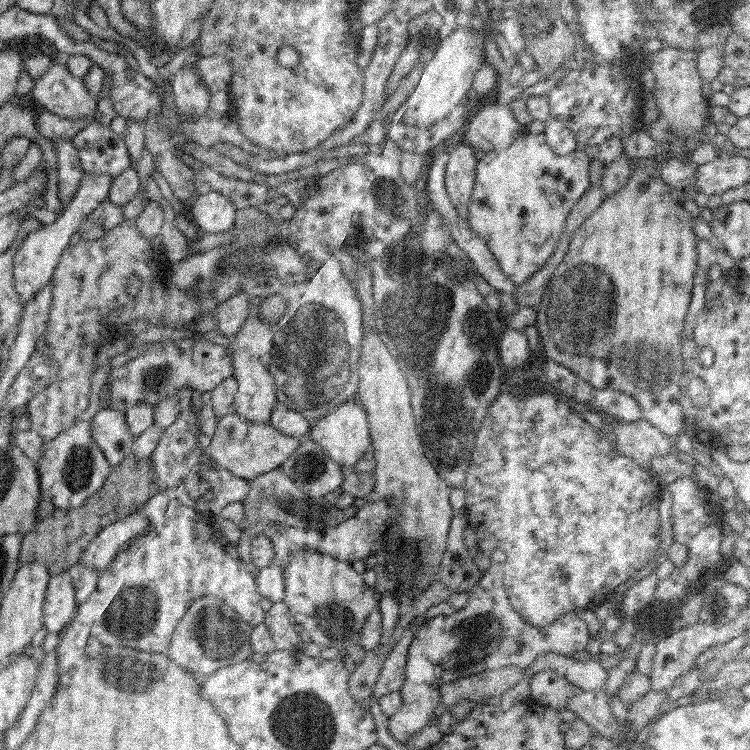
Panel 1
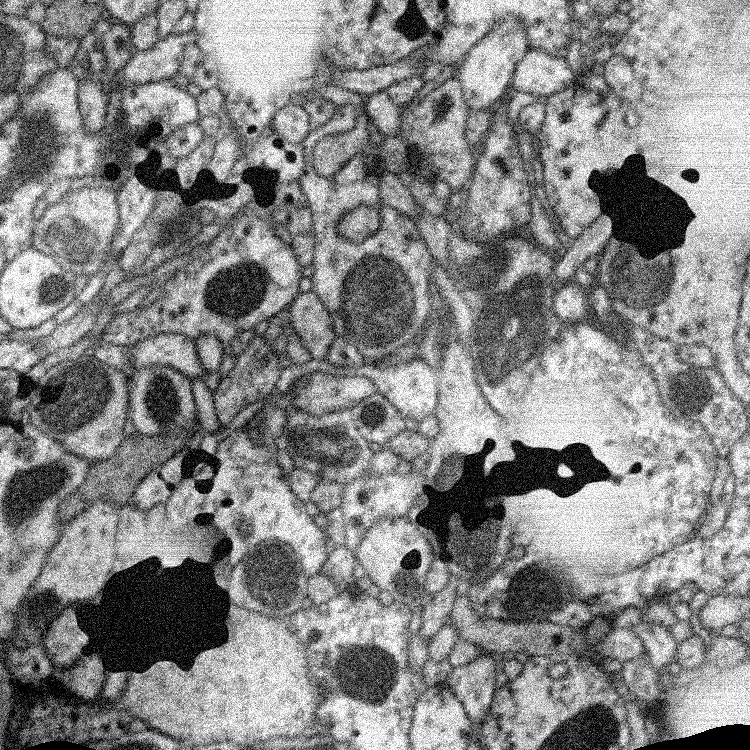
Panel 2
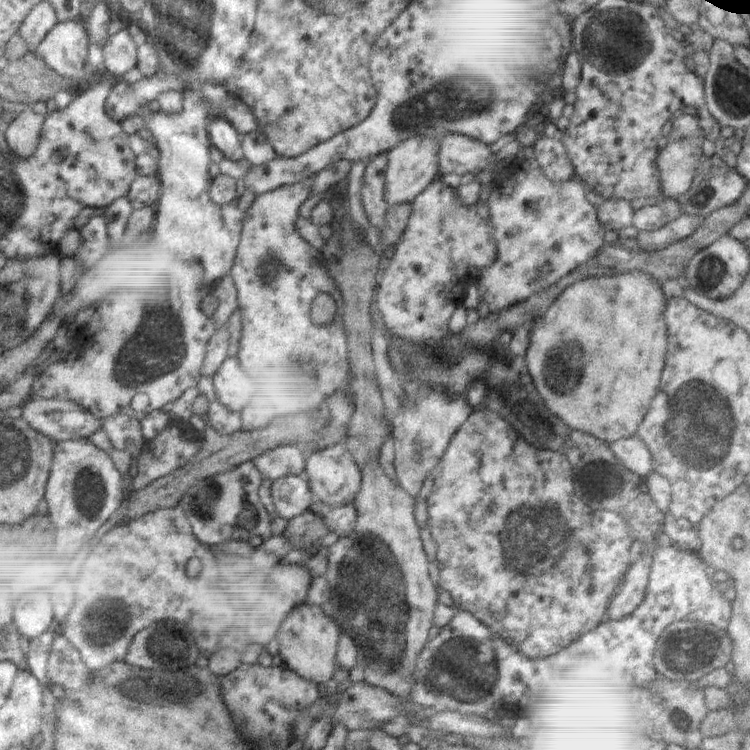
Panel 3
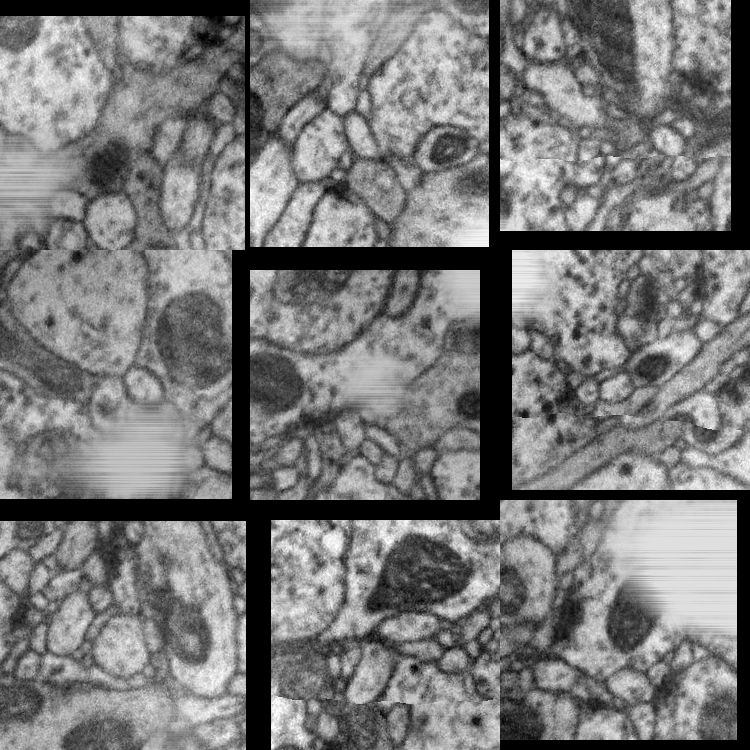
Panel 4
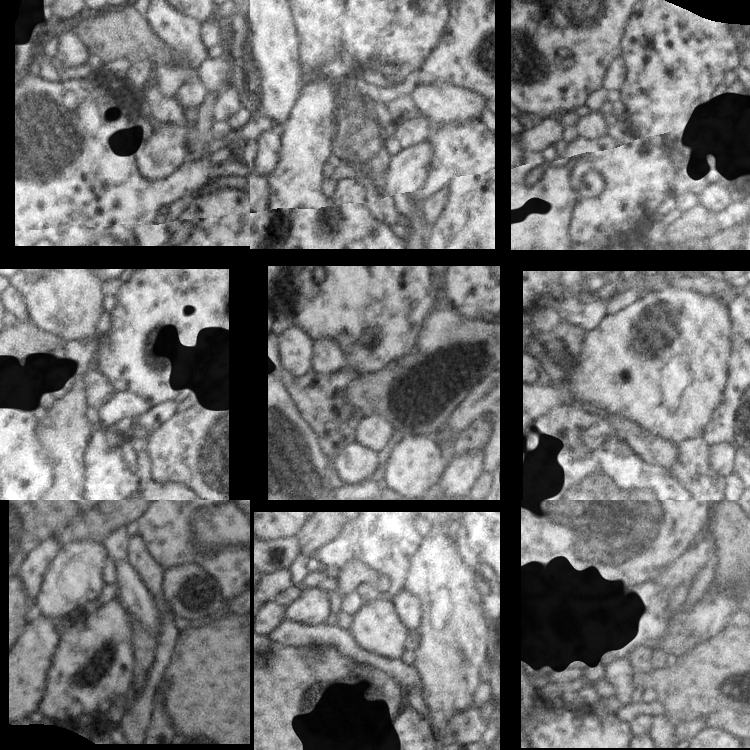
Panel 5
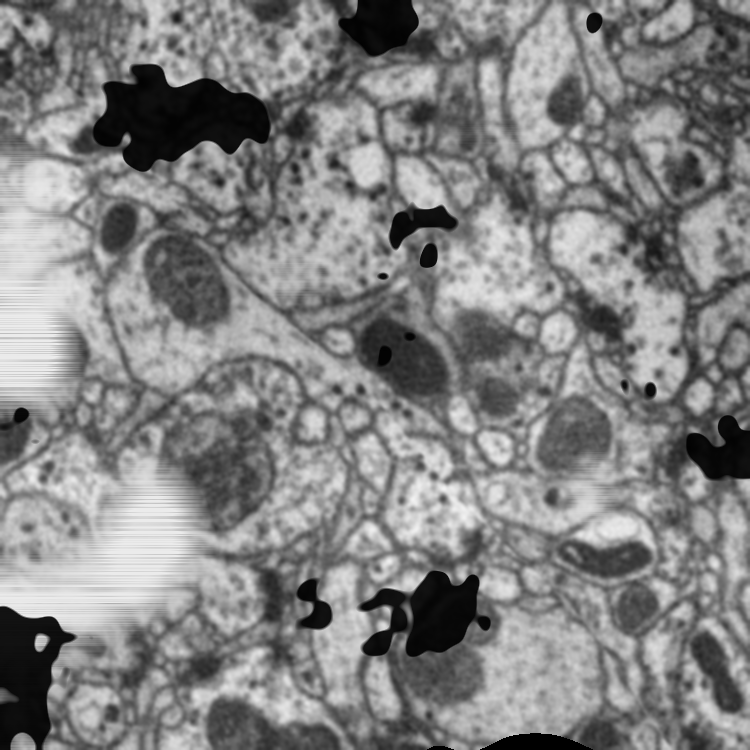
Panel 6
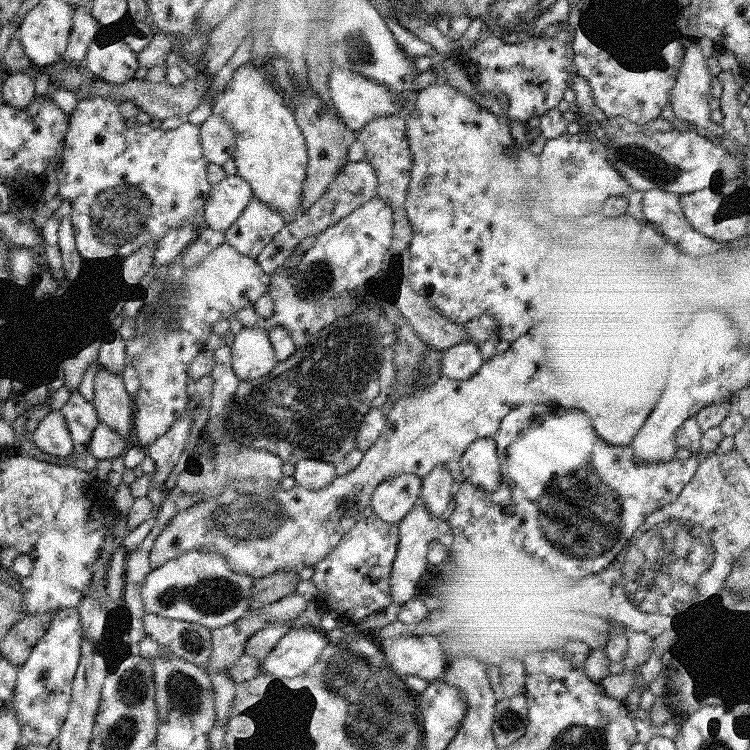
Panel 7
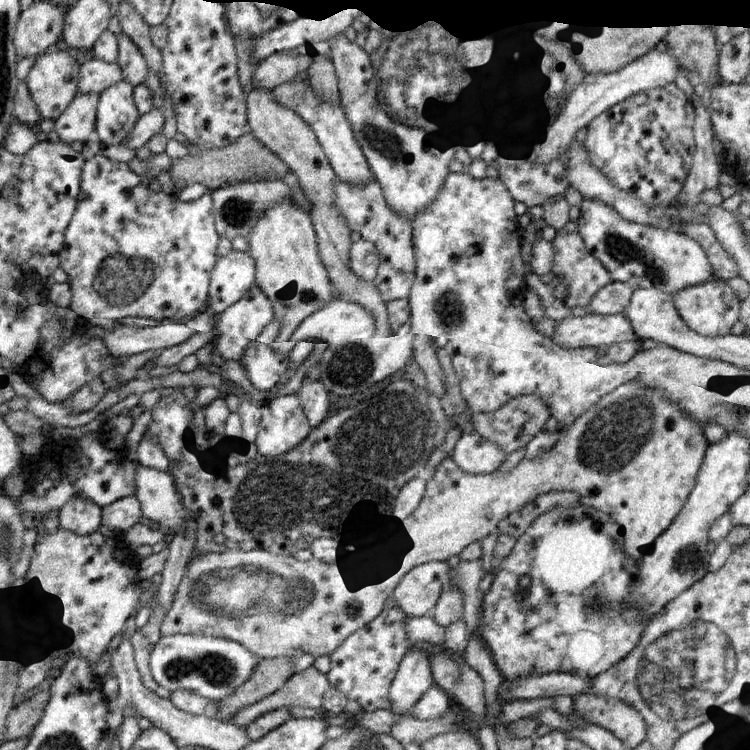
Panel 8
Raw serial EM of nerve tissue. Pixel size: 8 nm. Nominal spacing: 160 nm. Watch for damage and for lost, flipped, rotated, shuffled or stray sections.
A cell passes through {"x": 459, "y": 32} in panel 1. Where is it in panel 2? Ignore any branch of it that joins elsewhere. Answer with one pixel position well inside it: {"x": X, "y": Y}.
{"x": 489, "y": 68}

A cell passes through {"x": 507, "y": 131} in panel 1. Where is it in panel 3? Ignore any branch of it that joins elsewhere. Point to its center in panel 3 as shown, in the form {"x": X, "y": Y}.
{"x": 458, "y": 154}

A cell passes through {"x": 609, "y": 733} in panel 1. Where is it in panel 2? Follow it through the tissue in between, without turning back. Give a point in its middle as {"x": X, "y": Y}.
{"x": 623, "y": 644}

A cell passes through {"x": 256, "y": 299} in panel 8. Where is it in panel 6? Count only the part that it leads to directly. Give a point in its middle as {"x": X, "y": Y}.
{"x": 547, "y": 187}

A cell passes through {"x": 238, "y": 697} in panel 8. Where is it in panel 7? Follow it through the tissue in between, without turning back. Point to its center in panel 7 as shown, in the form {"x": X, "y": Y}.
{"x": 266, "y": 591}

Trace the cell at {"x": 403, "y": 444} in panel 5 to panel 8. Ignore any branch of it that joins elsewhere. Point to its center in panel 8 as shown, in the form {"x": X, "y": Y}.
{"x": 419, "y": 591}

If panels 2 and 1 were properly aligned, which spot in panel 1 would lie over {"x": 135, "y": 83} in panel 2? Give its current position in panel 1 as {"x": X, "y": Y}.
{"x": 57, "y": 169}

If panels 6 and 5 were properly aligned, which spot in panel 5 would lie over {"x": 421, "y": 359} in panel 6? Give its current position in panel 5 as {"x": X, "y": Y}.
{"x": 432, "y": 376}

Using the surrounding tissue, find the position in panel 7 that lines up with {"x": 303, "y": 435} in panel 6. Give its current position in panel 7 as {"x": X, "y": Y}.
{"x": 487, "y": 482}

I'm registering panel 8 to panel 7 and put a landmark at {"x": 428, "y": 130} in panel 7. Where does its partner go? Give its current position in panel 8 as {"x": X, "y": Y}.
{"x": 429, "y": 214}

